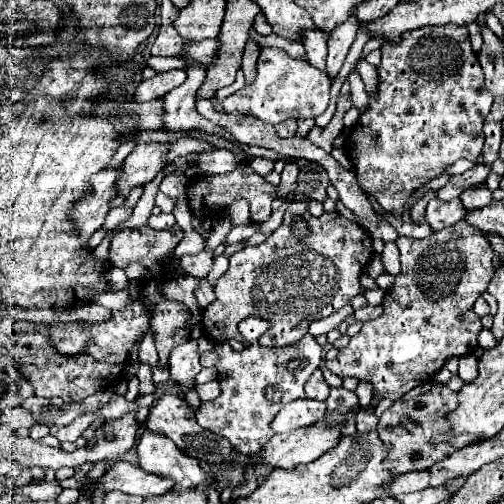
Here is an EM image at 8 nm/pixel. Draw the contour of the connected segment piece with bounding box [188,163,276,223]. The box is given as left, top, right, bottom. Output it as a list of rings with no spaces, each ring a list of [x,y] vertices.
[[[244,163],[236,171],[226,173],[226,175],[214,175],[214,177],[198,177],[190,187],[188,187],[188,205],[192,215],[216,215],[218,211],[222,213],[224,209],[230,207],[234,199],[248,199],[250,203],[250,217],[254,223],[264,223],[270,213],[272,213],[272,201],[274,201],[274,189],[270,183],[266,183],[254,169]]]

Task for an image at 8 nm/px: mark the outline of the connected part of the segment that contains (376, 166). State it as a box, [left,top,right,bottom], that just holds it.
[344,25,494,215]

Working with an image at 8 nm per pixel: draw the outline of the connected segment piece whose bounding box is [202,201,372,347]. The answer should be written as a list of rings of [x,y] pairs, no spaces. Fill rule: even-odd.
[[[304,201],[290,203],[290,207],[284,213],[282,225],[268,237],[268,241],[264,241],[262,245],[244,247],[242,251],[238,251],[230,257],[228,271],[214,285],[214,293],[216,293],[214,303],[210,303],[202,311],[204,335],[214,343],[238,339],[244,345],[250,345],[240,335],[238,323],[246,317],[260,317],[260,319],[266,319],[270,323],[270,329],[264,335],[260,335],[260,339],[258,339],[260,345],[286,347],[286,345],[300,341],[308,333],[308,325],[312,321],[324,319],[328,315],[336,313],[340,307],[350,303],[354,295],[360,293],[360,289],[356,289],[356,283],[358,283],[358,277],[364,271],[366,263],[372,259],[372,247],[370,245],[372,245],[372,241],[362,231],[362,227],[358,223],[348,223],[348,219],[342,217],[338,211],[324,213],[320,217],[312,217],[308,213],[308,205]],[[298,215],[304,217],[304,221],[308,225],[308,233],[304,237],[298,237],[292,231],[294,217],[298,217]]]

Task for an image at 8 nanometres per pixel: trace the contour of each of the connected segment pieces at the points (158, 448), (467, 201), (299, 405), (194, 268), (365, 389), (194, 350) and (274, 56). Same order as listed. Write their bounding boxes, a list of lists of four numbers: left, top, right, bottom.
[[136,429,208,491],[460,183,492,209],[270,399,326,433],[180,249,214,279],[354,382,374,407],[168,339,200,387],[224,47,330,125]]

